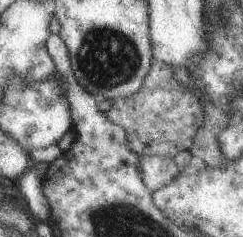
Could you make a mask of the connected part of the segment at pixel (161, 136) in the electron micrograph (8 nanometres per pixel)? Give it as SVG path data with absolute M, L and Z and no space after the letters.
M153 60L142 87L134 95L114 100L110 105L103 114L110 123L124 129L128 149L139 156L164 155L173 159L192 147L198 129L204 124L200 99L174 78L168 63L159 60Z

